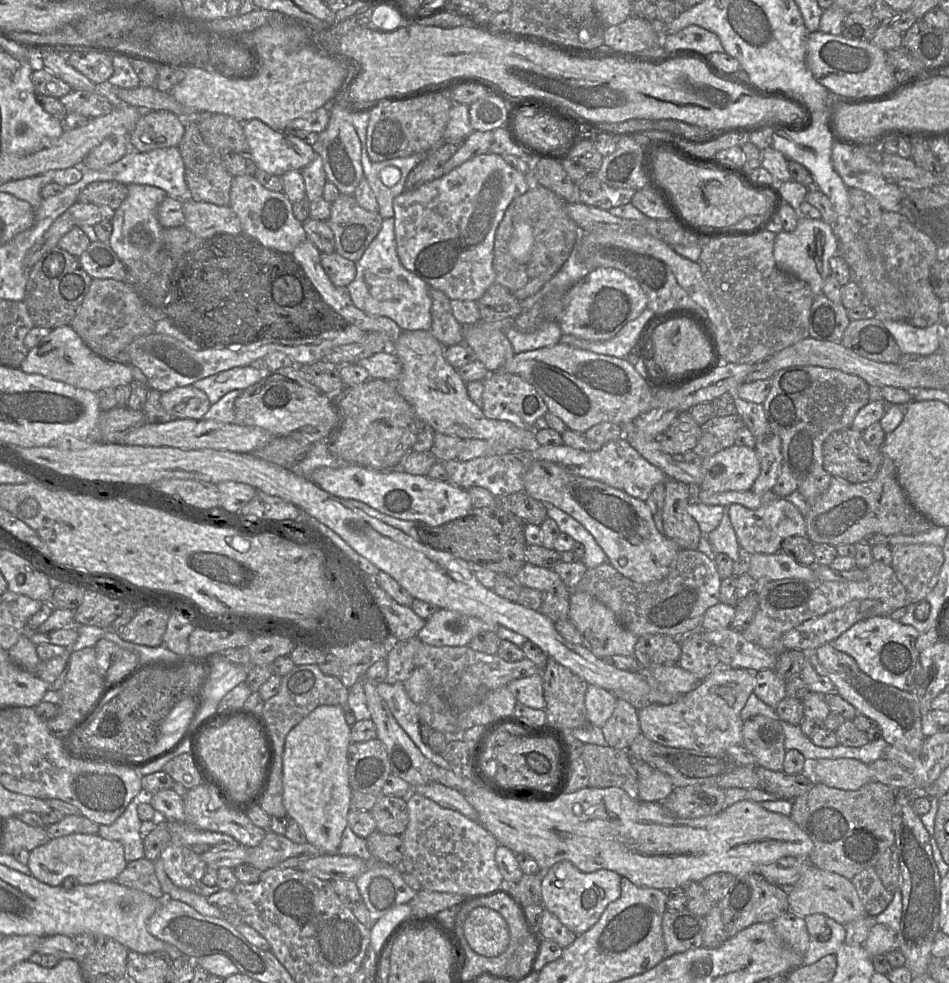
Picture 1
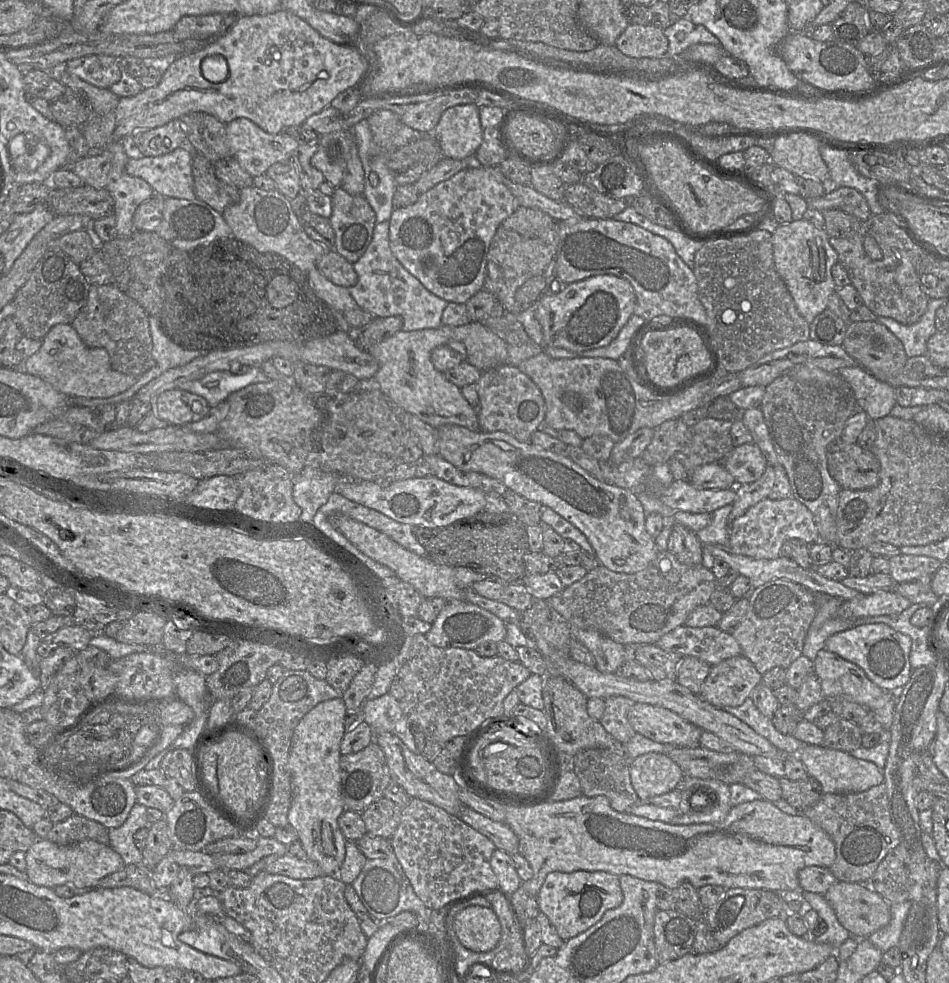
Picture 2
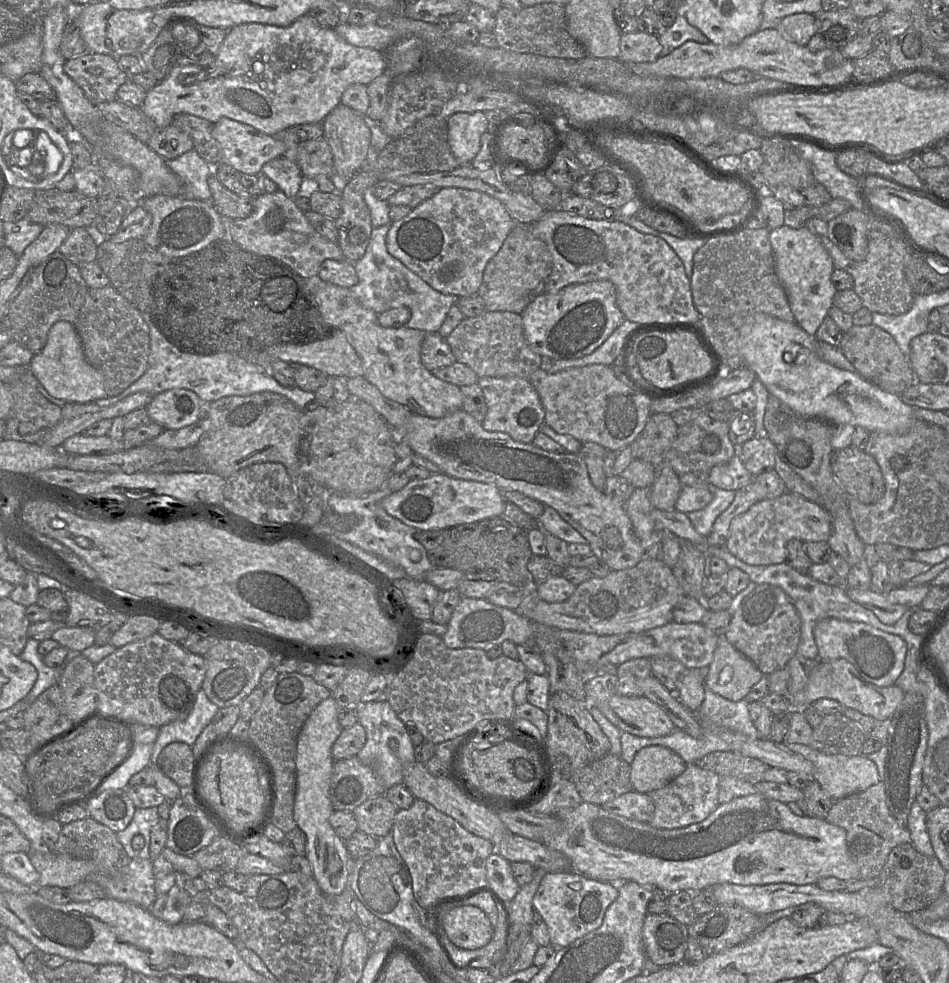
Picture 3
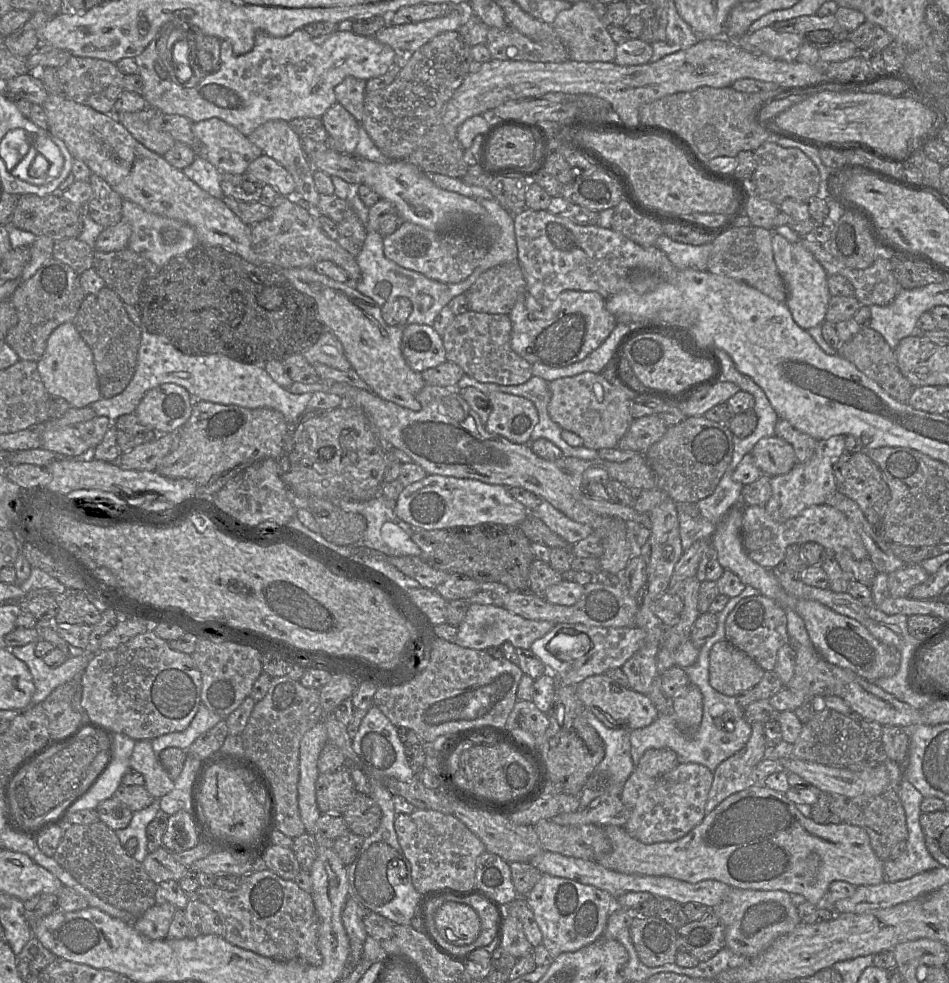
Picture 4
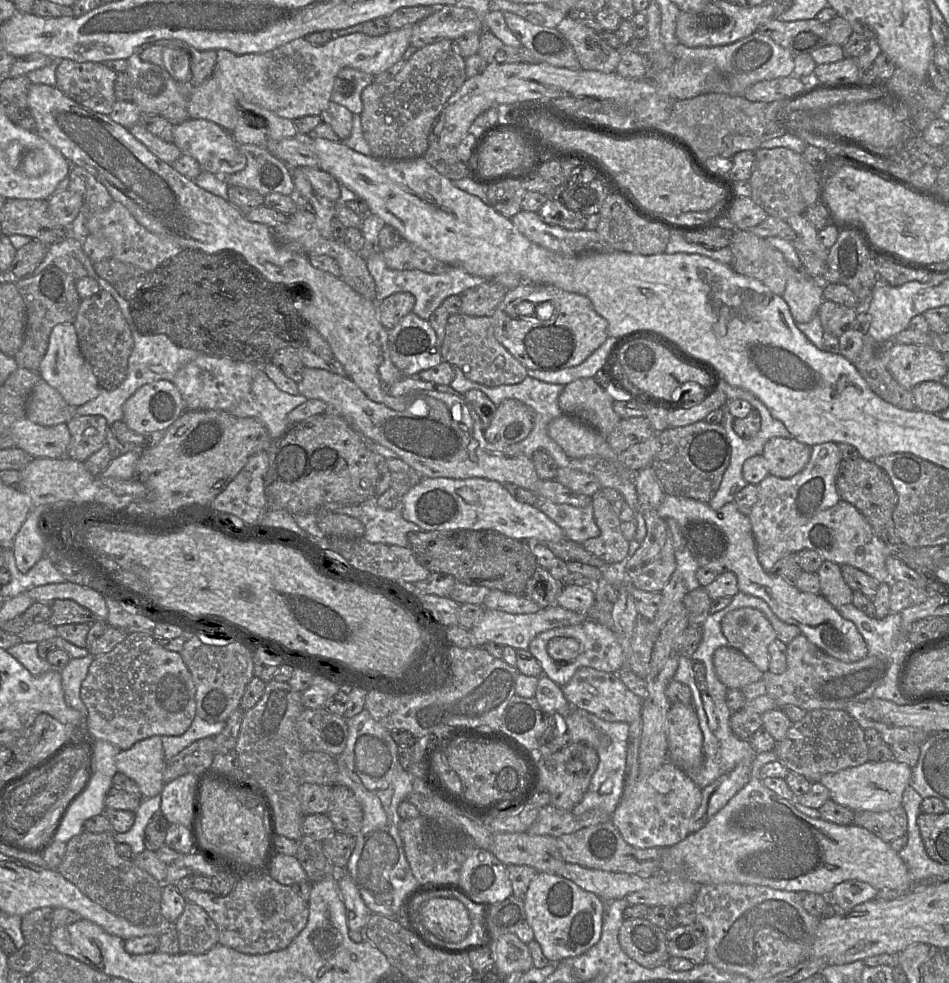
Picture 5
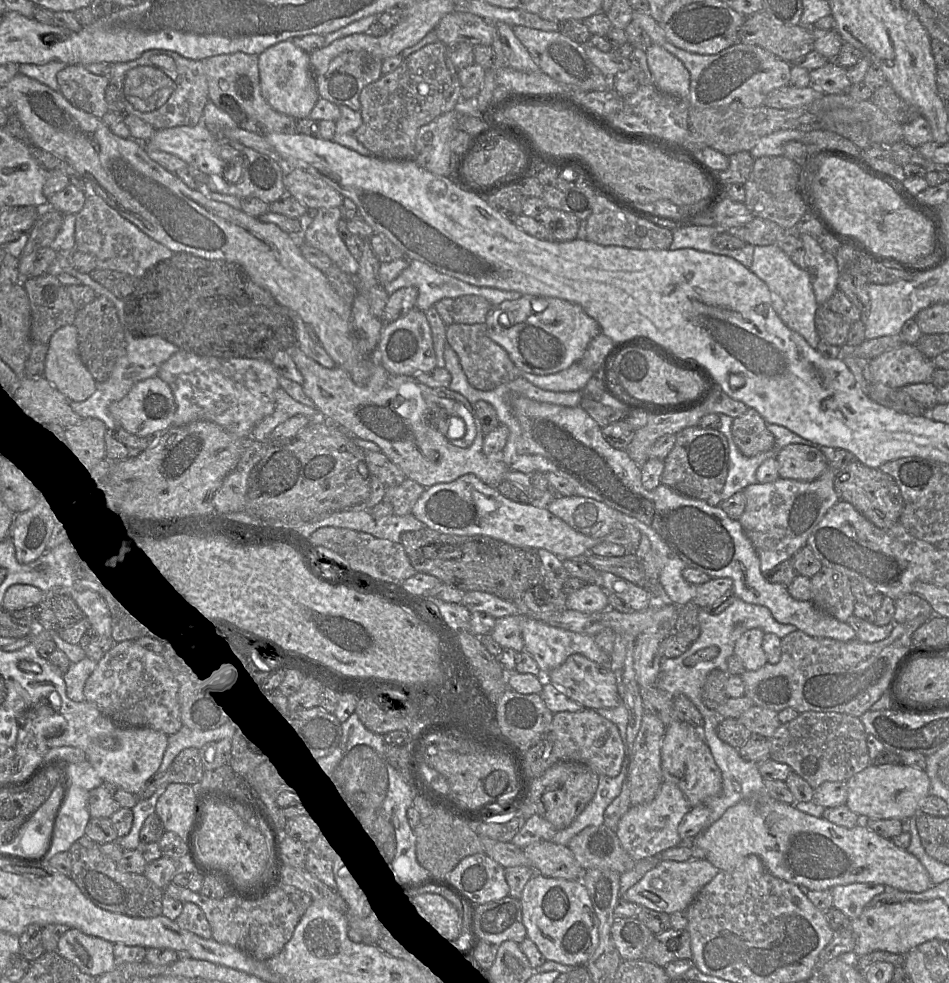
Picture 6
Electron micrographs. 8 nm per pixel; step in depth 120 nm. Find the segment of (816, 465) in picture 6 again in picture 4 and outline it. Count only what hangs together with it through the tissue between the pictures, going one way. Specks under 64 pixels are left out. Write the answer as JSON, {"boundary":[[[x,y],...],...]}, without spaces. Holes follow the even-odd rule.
{"boundary":[[[777,436],[760,439],[751,455],[762,475],[769,477],[787,474],[797,464],[792,445]]]}

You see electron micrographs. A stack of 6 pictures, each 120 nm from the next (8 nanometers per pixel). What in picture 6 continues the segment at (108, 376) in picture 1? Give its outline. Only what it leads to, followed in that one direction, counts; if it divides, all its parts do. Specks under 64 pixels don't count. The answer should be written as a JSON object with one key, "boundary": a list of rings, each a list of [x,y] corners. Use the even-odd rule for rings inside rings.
{"boundary":[[[74,325],[58,329],[51,337],[43,375],[69,401],[83,402],[96,390],[96,381],[83,364]]]}

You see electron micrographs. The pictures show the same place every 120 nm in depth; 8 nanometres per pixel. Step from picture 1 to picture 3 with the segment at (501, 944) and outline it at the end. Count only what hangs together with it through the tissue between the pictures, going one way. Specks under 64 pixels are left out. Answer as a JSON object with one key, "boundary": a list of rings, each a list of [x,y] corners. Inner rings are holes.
{"boundary":[[[466,901],[451,904],[442,915],[442,930],[455,946],[475,950],[486,946],[494,929],[487,915]]]}

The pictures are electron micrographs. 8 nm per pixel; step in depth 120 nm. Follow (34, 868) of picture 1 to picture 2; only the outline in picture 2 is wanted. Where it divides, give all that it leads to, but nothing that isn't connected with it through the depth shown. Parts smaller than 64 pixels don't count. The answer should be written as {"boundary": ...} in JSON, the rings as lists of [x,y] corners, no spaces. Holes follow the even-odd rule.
{"boundary":[[[48,839],[37,840],[26,852],[26,863],[26,873],[31,883],[51,889],[60,885],[73,885],[80,890],[97,888],[97,883],[102,879],[125,866],[121,856],[109,845],[94,840],[69,845],[59,845]]]}

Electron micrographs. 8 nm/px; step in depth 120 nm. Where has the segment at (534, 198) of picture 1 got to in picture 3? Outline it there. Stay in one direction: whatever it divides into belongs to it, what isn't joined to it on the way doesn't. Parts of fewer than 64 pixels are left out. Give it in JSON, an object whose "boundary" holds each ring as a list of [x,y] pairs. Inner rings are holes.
{"boundary":[[[516,224],[506,237],[498,253],[485,267],[482,284],[477,295],[484,301],[487,312],[509,311],[521,314],[538,295],[544,293],[551,271],[552,256],[544,241],[534,235],[533,225]]]}

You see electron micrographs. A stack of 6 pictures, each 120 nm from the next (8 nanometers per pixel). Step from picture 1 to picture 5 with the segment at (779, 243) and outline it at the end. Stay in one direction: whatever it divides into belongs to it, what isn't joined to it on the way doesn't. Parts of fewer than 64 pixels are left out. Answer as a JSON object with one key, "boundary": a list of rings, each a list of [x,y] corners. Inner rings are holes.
{"boundary":[[[796,270],[787,280],[784,300],[796,323],[808,323],[818,315],[824,300],[823,282],[807,275],[802,270]]]}

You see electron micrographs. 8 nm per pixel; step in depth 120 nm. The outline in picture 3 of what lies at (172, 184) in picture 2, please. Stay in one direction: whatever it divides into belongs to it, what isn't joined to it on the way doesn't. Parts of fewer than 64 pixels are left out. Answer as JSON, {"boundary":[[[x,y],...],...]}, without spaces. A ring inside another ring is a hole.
{"boundary":[[[194,149],[167,160],[166,165],[182,183],[180,197],[210,202],[208,178],[214,174],[214,166],[206,163]]]}

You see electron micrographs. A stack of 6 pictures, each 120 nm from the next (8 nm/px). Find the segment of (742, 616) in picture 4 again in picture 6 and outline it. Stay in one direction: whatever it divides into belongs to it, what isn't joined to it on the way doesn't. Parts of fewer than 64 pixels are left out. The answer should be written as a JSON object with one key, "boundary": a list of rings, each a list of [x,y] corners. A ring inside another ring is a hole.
{"boundary":[[[751,629],[736,641],[734,655],[741,660],[746,671],[757,671],[768,662],[762,648],[764,635],[760,629]]]}

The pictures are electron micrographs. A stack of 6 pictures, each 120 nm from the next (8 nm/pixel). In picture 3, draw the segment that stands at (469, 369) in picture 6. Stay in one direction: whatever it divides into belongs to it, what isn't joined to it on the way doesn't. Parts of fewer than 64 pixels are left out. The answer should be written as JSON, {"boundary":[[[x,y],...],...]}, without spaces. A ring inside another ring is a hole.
{"boundary":[[[486,311],[476,317],[464,317],[445,340],[455,360],[469,366],[478,378],[518,376],[530,379],[542,361],[527,343],[521,314],[509,311]]]}

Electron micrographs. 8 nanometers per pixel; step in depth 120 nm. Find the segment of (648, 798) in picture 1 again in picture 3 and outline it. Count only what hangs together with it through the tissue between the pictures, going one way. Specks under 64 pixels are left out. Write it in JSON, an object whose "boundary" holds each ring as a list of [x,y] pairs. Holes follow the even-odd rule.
{"boundary":[[[659,745],[640,749],[630,764],[633,790],[649,794],[681,775],[687,764],[674,751]]]}

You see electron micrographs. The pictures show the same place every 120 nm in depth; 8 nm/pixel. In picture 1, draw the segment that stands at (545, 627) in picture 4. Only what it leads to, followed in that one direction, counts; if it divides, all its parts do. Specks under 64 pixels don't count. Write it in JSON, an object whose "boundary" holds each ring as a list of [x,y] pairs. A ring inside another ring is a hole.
{"boundary":[[[438,609],[430,616],[424,627],[418,632],[417,638],[432,646],[467,646],[471,639],[484,631],[495,631],[497,627],[491,627],[477,617],[466,616],[454,610]]]}

